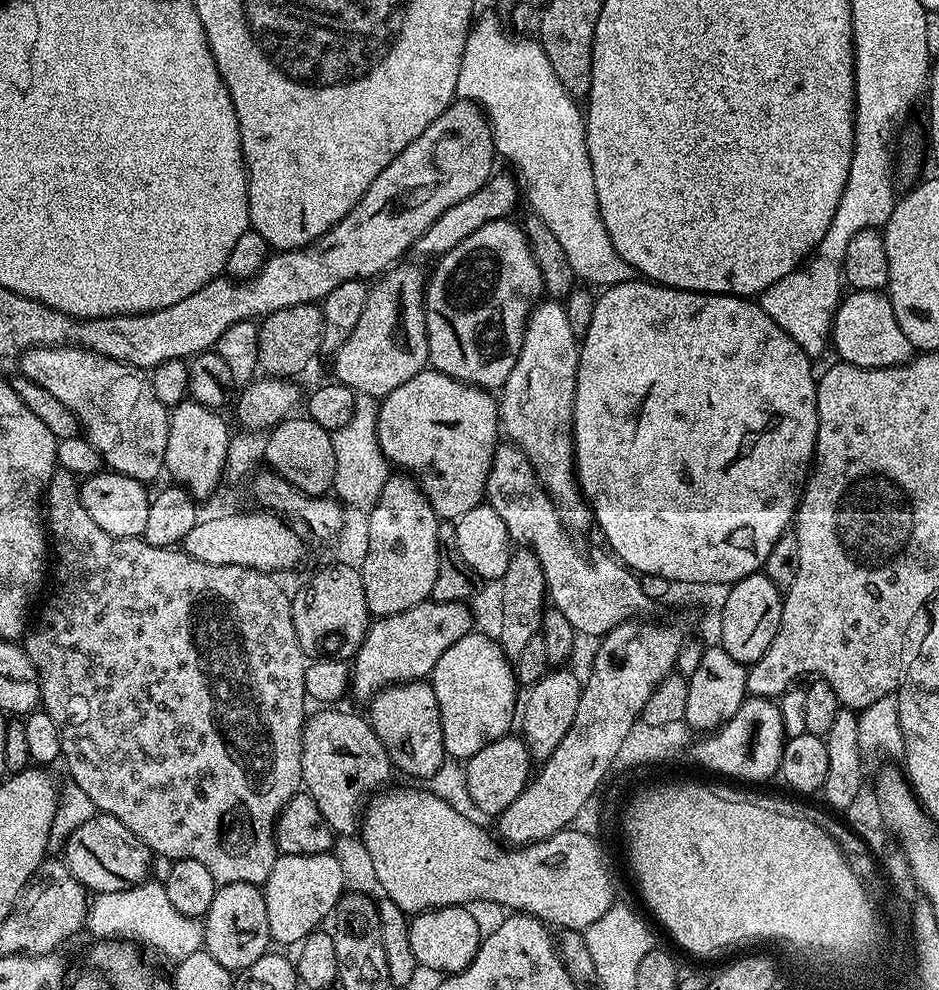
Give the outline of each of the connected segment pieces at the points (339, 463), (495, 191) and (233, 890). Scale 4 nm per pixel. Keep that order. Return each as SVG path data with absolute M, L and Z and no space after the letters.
M357 395L354 414L350 422L332 433L334 442L334 482L332 492L341 505L357 508L367 514L378 502L378 494L390 475L390 465L385 459L378 442L378 414L380 405L375 396Z
M497 171L489 176L488 181L478 191L470 194L470 198L458 202L458 206L450 206L450 210L438 214L438 218L434 218L434 222L430 222L430 226L426 226L423 234L412 244L411 255L413 257L415 255L432 256L431 258L445 256L451 248L458 246L466 238L470 238L470 234L474 234L474 230L482 230L482 226L486 226L490 222L511 217L516 203L522 200L522 188L511 171L504 171Z
M230 882L217 887L210 910L202 917L204 927L203 951L210 954L234 974L251 966L269 951L273 943L270 934L270 921L266 919L266 898L259 884Z

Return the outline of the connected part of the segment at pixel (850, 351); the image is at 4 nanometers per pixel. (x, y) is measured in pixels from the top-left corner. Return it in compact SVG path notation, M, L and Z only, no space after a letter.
M852 290L840 300L832 318L831 347L836 347L836 352L841 361L863 368L893 368L899 364L907 364L914 355L910 338L902 334L902 326L898 326L898 318L894 318L894 306L883 291Z

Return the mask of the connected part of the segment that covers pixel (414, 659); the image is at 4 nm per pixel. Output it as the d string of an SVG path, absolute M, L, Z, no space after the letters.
M431 598L402 614L373 619L368 633L351 661L350 692L354 697L371 701L372 697L391 684L407 684L409 680L431 677L434 666L458 638L473 631L472 609L467 603L438 602Z

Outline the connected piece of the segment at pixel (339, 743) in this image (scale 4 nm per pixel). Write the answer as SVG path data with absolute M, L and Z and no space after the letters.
M328 706L323 710L316 710L316 712L307 717L304 721L304 733L300 736L300 741L304 749L302 750L302 778L304 783L302 785L303 791L309 792L314 798L314 802L318 806L318 810L322 810L322 818L326 818L326 822L335 832L337 837L348 836L357 831L358 825L362 820L362 809L365 807L366 801L373 794L381 791L389 783L387 782L391 776L394 776L394 769L392 767L392 759L386 754L386 746L382 746L382 742L378 742L378 734L374 734L371 723L363 715L355 716L352 712L339 712L341 709L336 706Z

